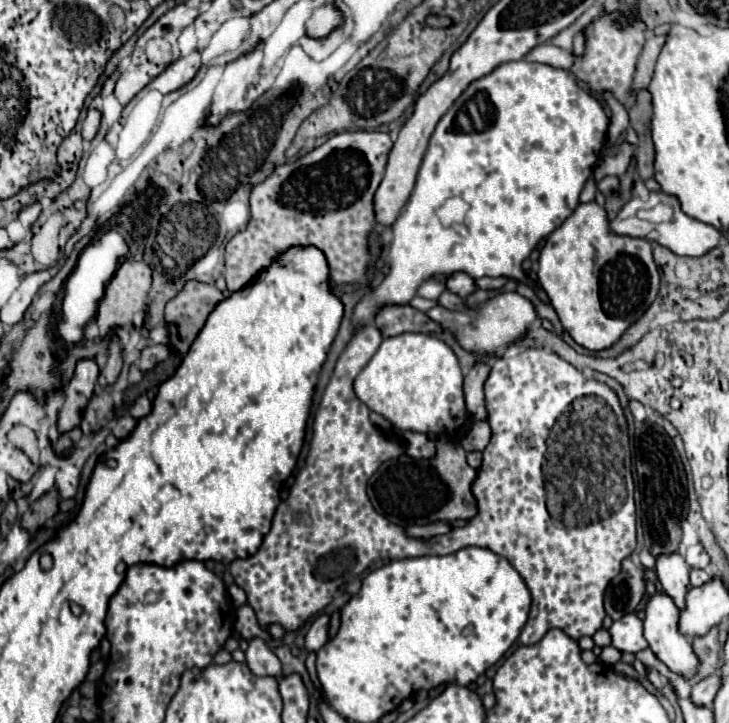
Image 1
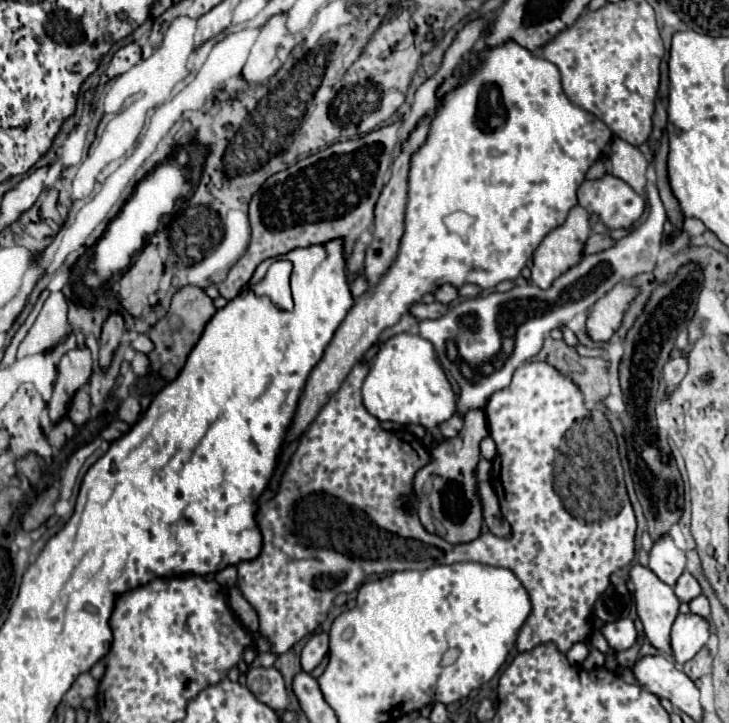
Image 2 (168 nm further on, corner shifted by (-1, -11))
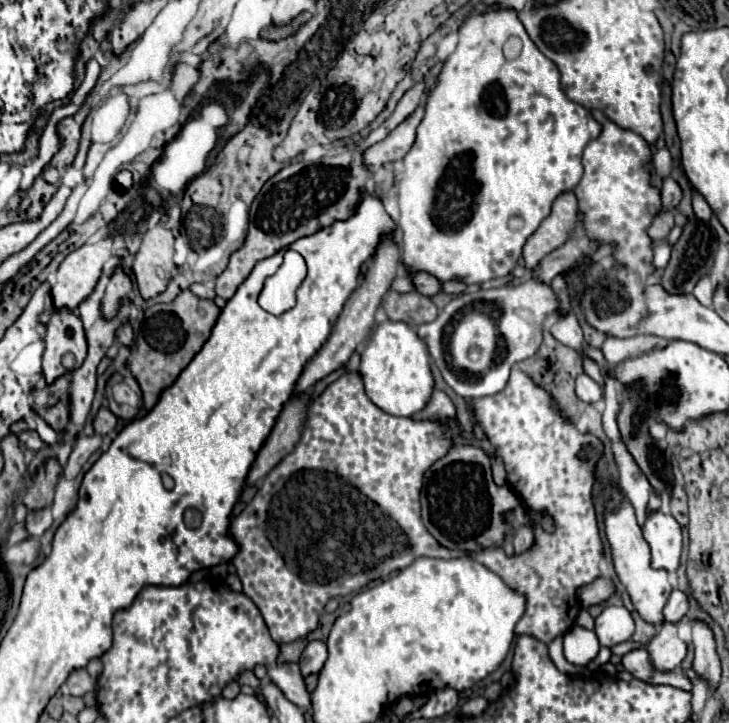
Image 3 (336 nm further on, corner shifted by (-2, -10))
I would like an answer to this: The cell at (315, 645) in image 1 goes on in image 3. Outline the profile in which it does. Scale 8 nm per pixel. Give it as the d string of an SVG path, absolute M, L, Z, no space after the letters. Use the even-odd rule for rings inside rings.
M310 642L310 644L306 646L306 650L302 652L302 658L300 658L302 676L318 674L318 672L322 670L326 658L328 658L326 644L324 644L324 642Z

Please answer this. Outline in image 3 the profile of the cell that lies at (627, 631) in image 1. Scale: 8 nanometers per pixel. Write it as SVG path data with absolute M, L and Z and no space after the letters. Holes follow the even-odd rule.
M606 606L594 622L600 644L608 648L630 640L630 636L634 634L634 620L624 606Z

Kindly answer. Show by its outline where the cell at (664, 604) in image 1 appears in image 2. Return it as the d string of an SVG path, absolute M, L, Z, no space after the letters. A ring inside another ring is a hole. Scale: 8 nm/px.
M635 565L631 569L631 581L635 583L635 605L637 605L637 613L639 619L643 623L643 633L647 637L647 641L661 653L671 655L671 625L675 621L675 617L679 615L679 599L673 593L673 589L663 583L657 575L653 575L647 567Z

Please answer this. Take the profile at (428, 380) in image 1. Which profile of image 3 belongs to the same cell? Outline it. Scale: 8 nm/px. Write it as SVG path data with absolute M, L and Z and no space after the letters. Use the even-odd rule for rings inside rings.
M386 320L370 332L368 344L360 354L360 376L368 398L382 410L394 416L412 416L420 412L434 390L434 378L428 364L426 346L418 334L404 322Z

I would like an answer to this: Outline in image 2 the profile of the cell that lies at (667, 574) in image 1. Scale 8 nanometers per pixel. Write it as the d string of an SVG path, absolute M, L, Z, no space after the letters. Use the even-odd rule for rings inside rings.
M671 535L659 539L649 553L649 569L667 585L675 585L679 575L685 571L685 555L675 547Z

